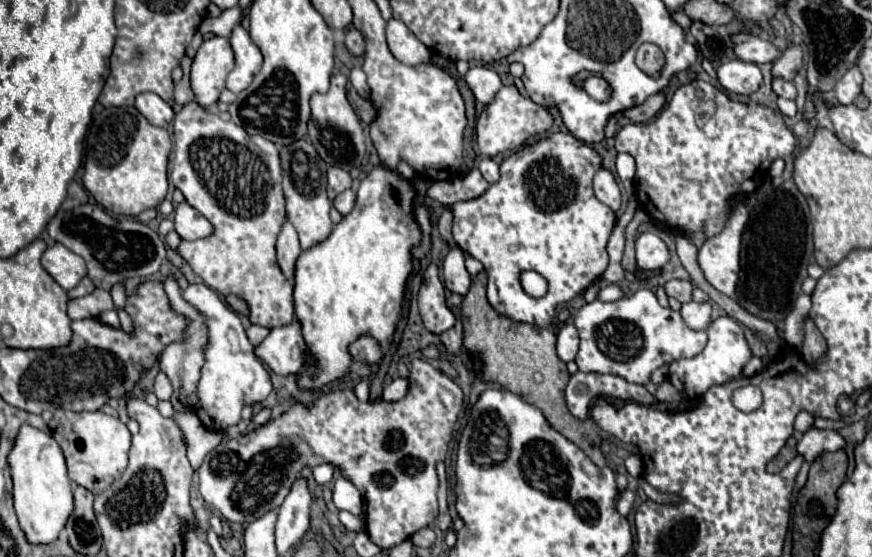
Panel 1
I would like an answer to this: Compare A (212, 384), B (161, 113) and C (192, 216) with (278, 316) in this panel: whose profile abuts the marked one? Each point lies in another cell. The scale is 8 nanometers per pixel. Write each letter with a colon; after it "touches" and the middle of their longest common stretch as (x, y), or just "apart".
A: touches (210, 287)
B: touches (173, 119)
C: touches (204, 216)

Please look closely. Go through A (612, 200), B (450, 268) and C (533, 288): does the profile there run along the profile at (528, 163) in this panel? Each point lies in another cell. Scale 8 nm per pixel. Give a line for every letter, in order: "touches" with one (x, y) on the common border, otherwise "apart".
A: touches (596, 195)
B: touches (461, 249)
C: touches (524, 291)

